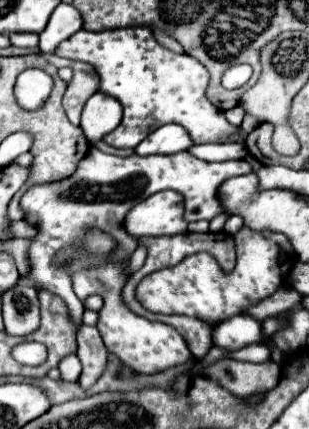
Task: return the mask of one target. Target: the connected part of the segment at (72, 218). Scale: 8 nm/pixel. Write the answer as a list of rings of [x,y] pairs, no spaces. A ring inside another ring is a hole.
[[[95,147],[89,149],[89,153],[83,157],[83,161],[79,161],[77,169],[61,179],[61,181],[49,181],[49,183],[37,183],[37,185],[31,185],[23,195],[21,195],[21,209],[25,211],[25,221],[37,229],[37,235],[31,237],[31,243],[29,243],[29,249],[27,249],[27,263],[29,263],[29,271],[25,275],[25,279],[37,283],[39,289],[43,291],[49,291],[57,297],[61,297],[69,309],[69,317],[71,321],[75,321],[77,325],[81,325],[81,317],[83,317],[83,303],[77,299],[77,295],[73,293],[73,287],[71,287],[71,271],[77,269],[77,267],[83,267],[87,263],[97,263],[95,259],[93,261],[77,261],[69,271],[67,269],[57,269],[51,259],[53,255],[77,241],[81,235],[83,235],[83,229],[85,227],[97,227],[101,231],[107,231],[109,235],[113,235],[117,241],[119,241],[119,259],[123,257],[129,257],[135,247],[137,247],[137,237],[129,235],[125,231],[125,215],[129,213],[131,207],[135,207],[137,203],[141,203],[143,199],[147,199],[149,195],[157,193],[157,191],[165,191],[165,189],[173,189],[177,193],[181,193],[185,197],[185,221],[199,221],[199,219],[213,219],[217,213],[221,213],[221,205],[219,205],[219,199],[217,199],[217,187],[229,179],[229,177],[235,177],[235,175],[245,175],[249,173],[251,167],[247,165],[247,161],[239,159],[239,161],[223,161],[223,163],[207,163],[207,161],[201,161],[193,155],[189,155],[187,151],[181,151],[181,153],[173,153],[173,155],[147,155],[147,157],[115,157],[115,155],[107,155]]]

